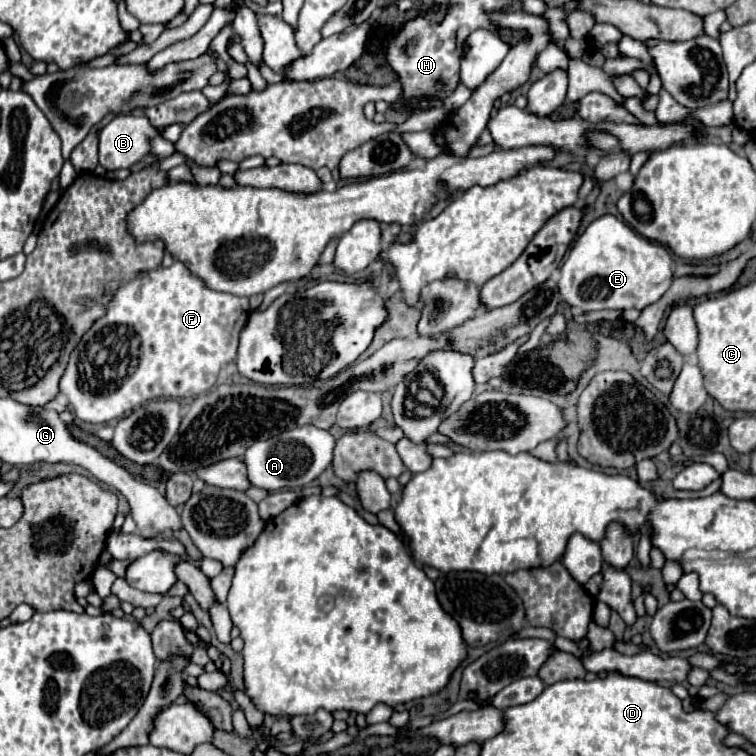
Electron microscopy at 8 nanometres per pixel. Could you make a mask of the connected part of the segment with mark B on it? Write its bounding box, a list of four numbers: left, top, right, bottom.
[99,115,159,169]

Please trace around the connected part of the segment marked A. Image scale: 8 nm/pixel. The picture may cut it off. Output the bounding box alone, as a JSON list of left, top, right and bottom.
[241,425,335,491]

